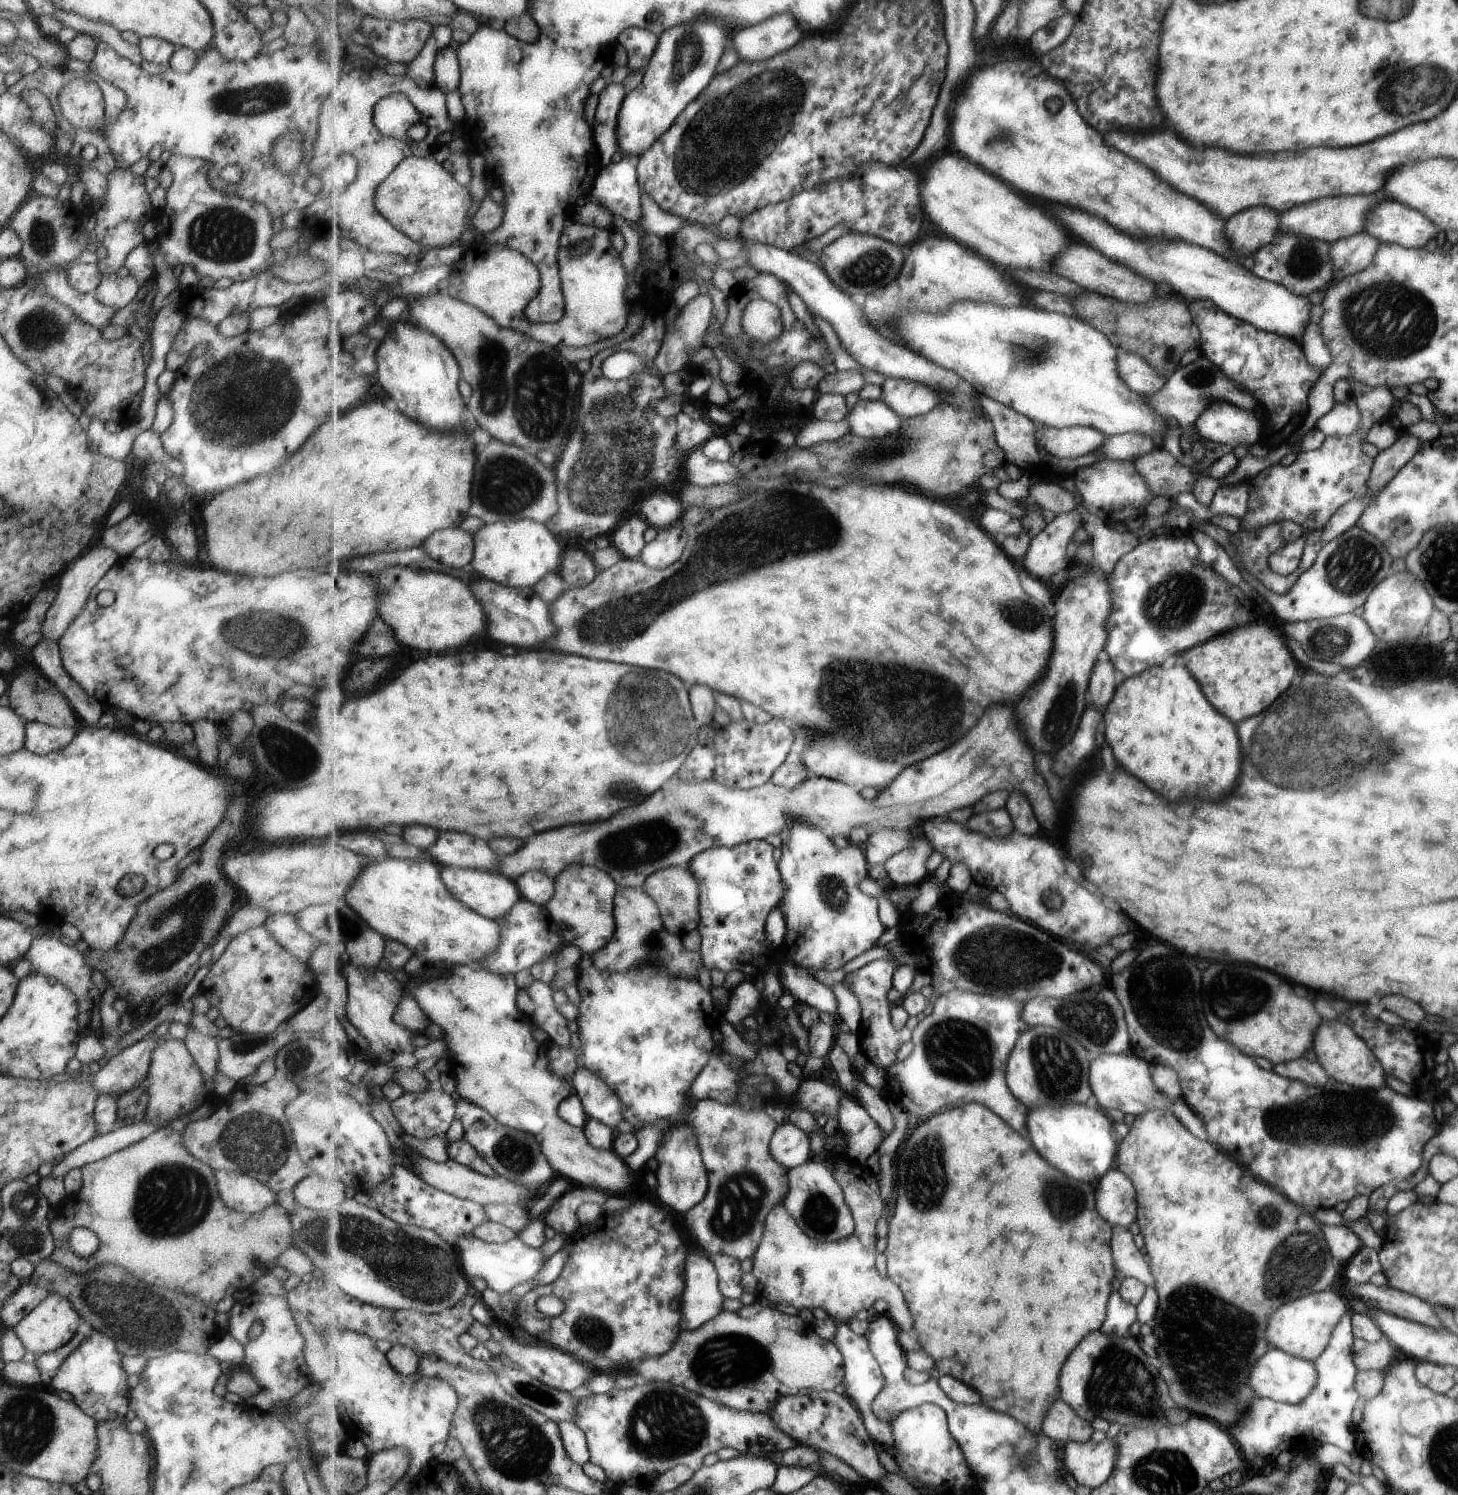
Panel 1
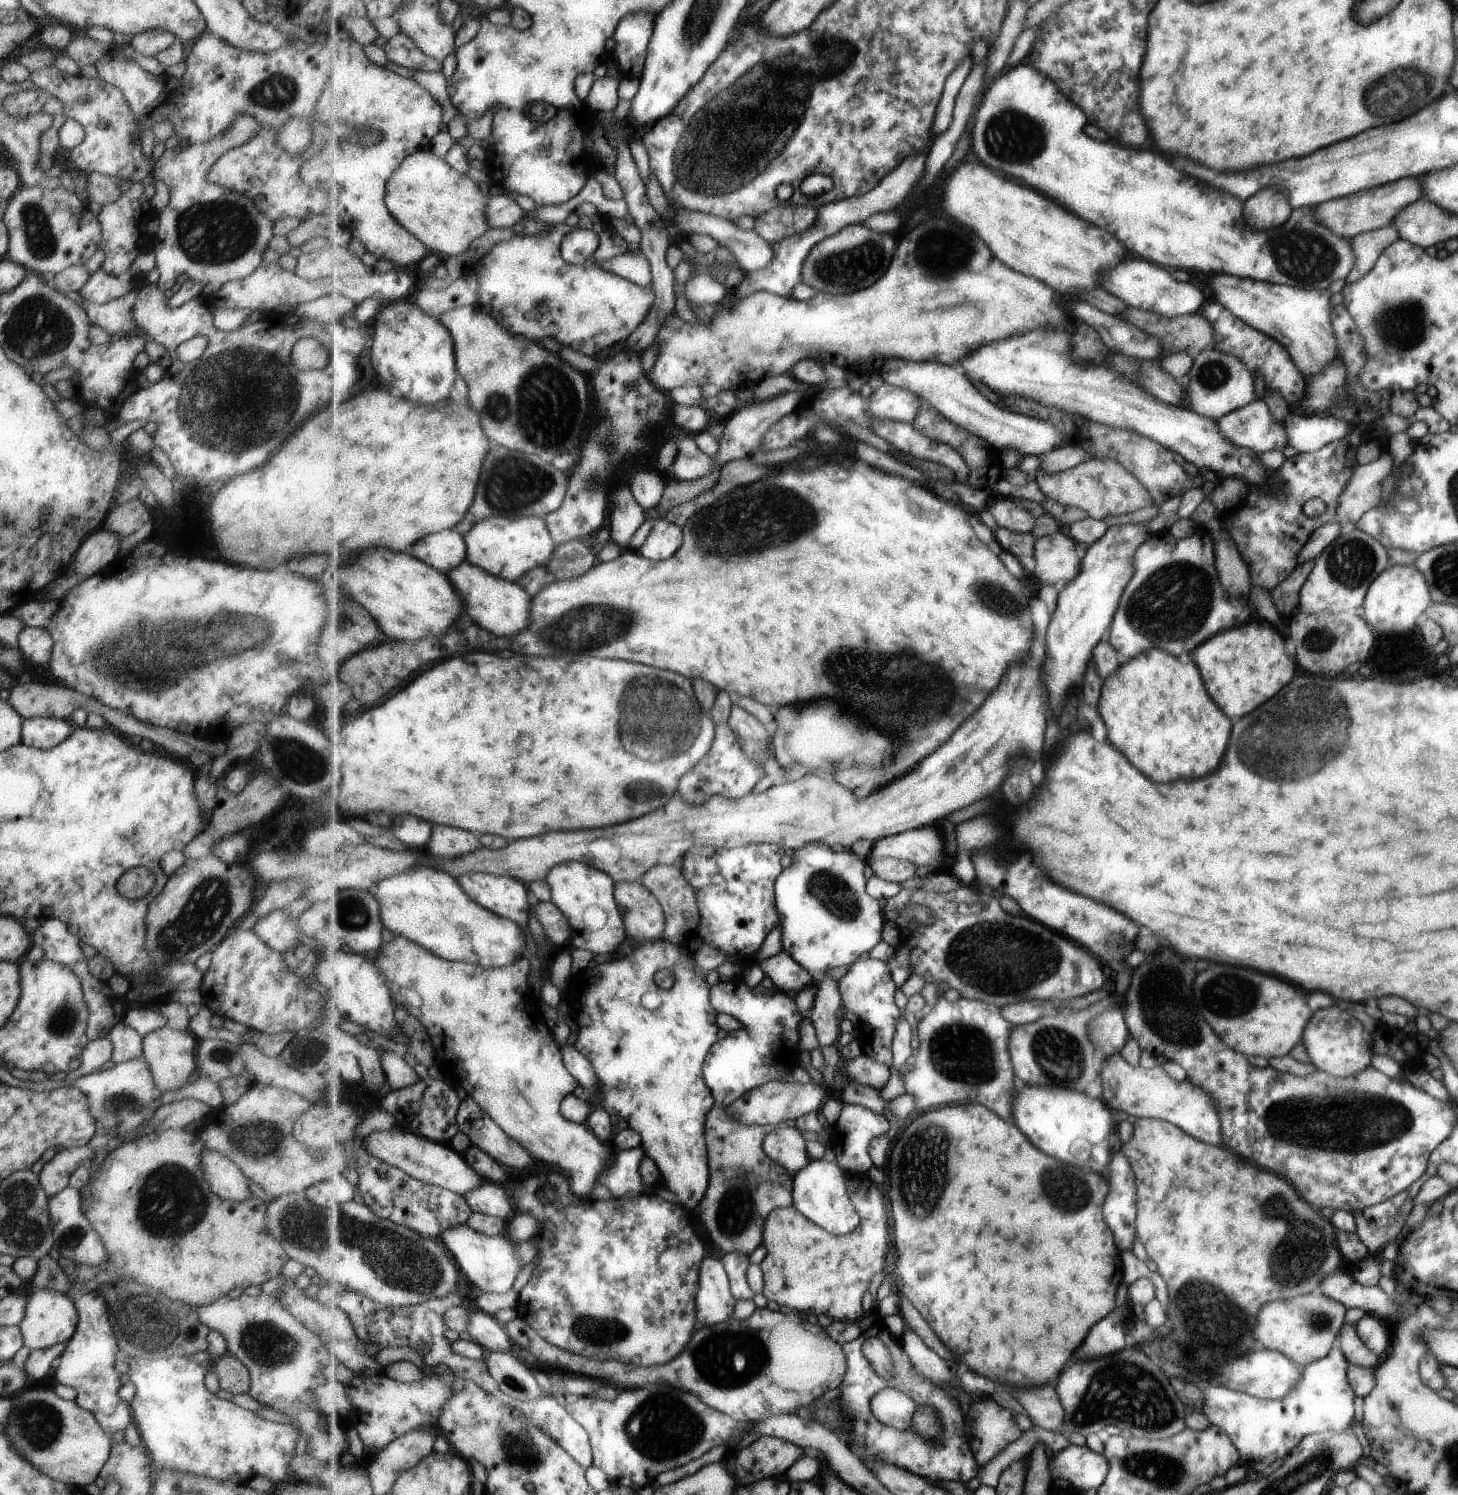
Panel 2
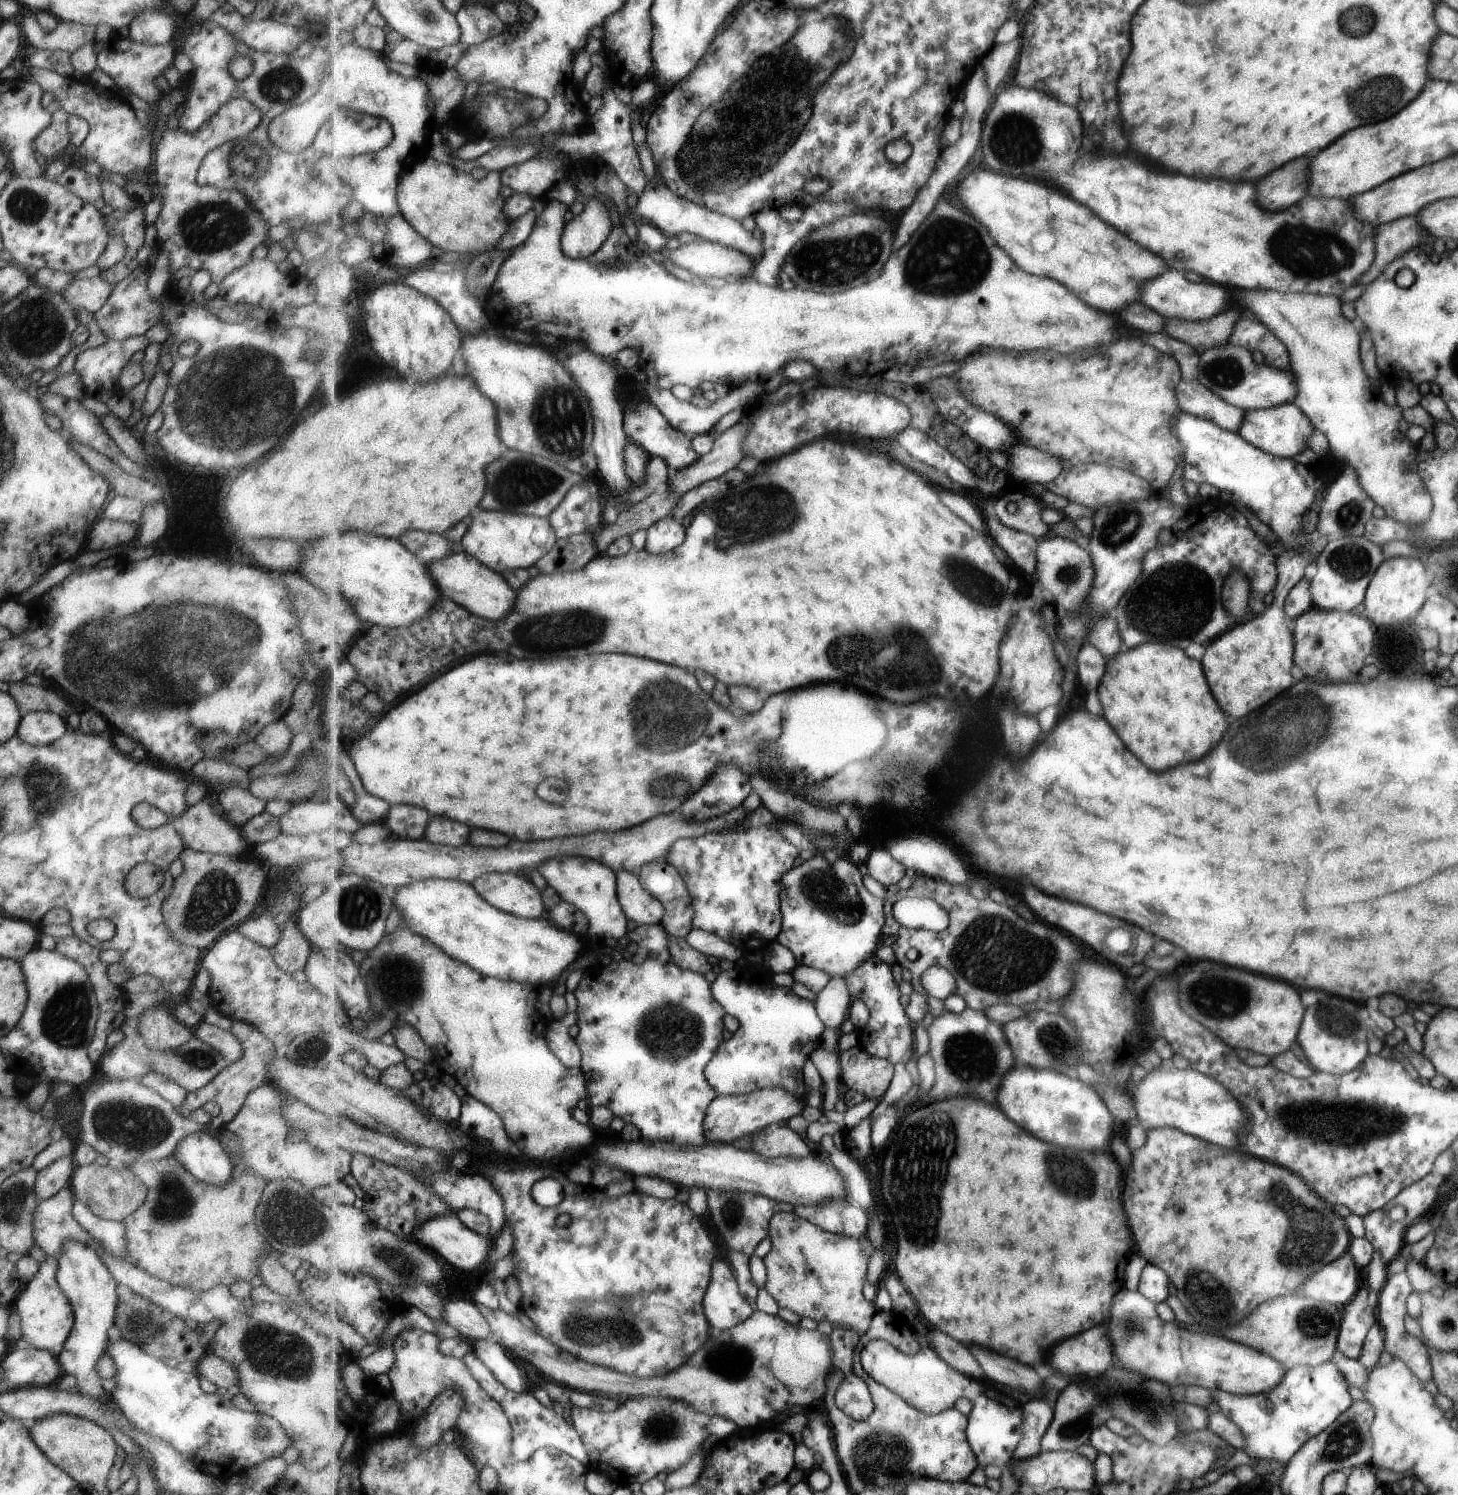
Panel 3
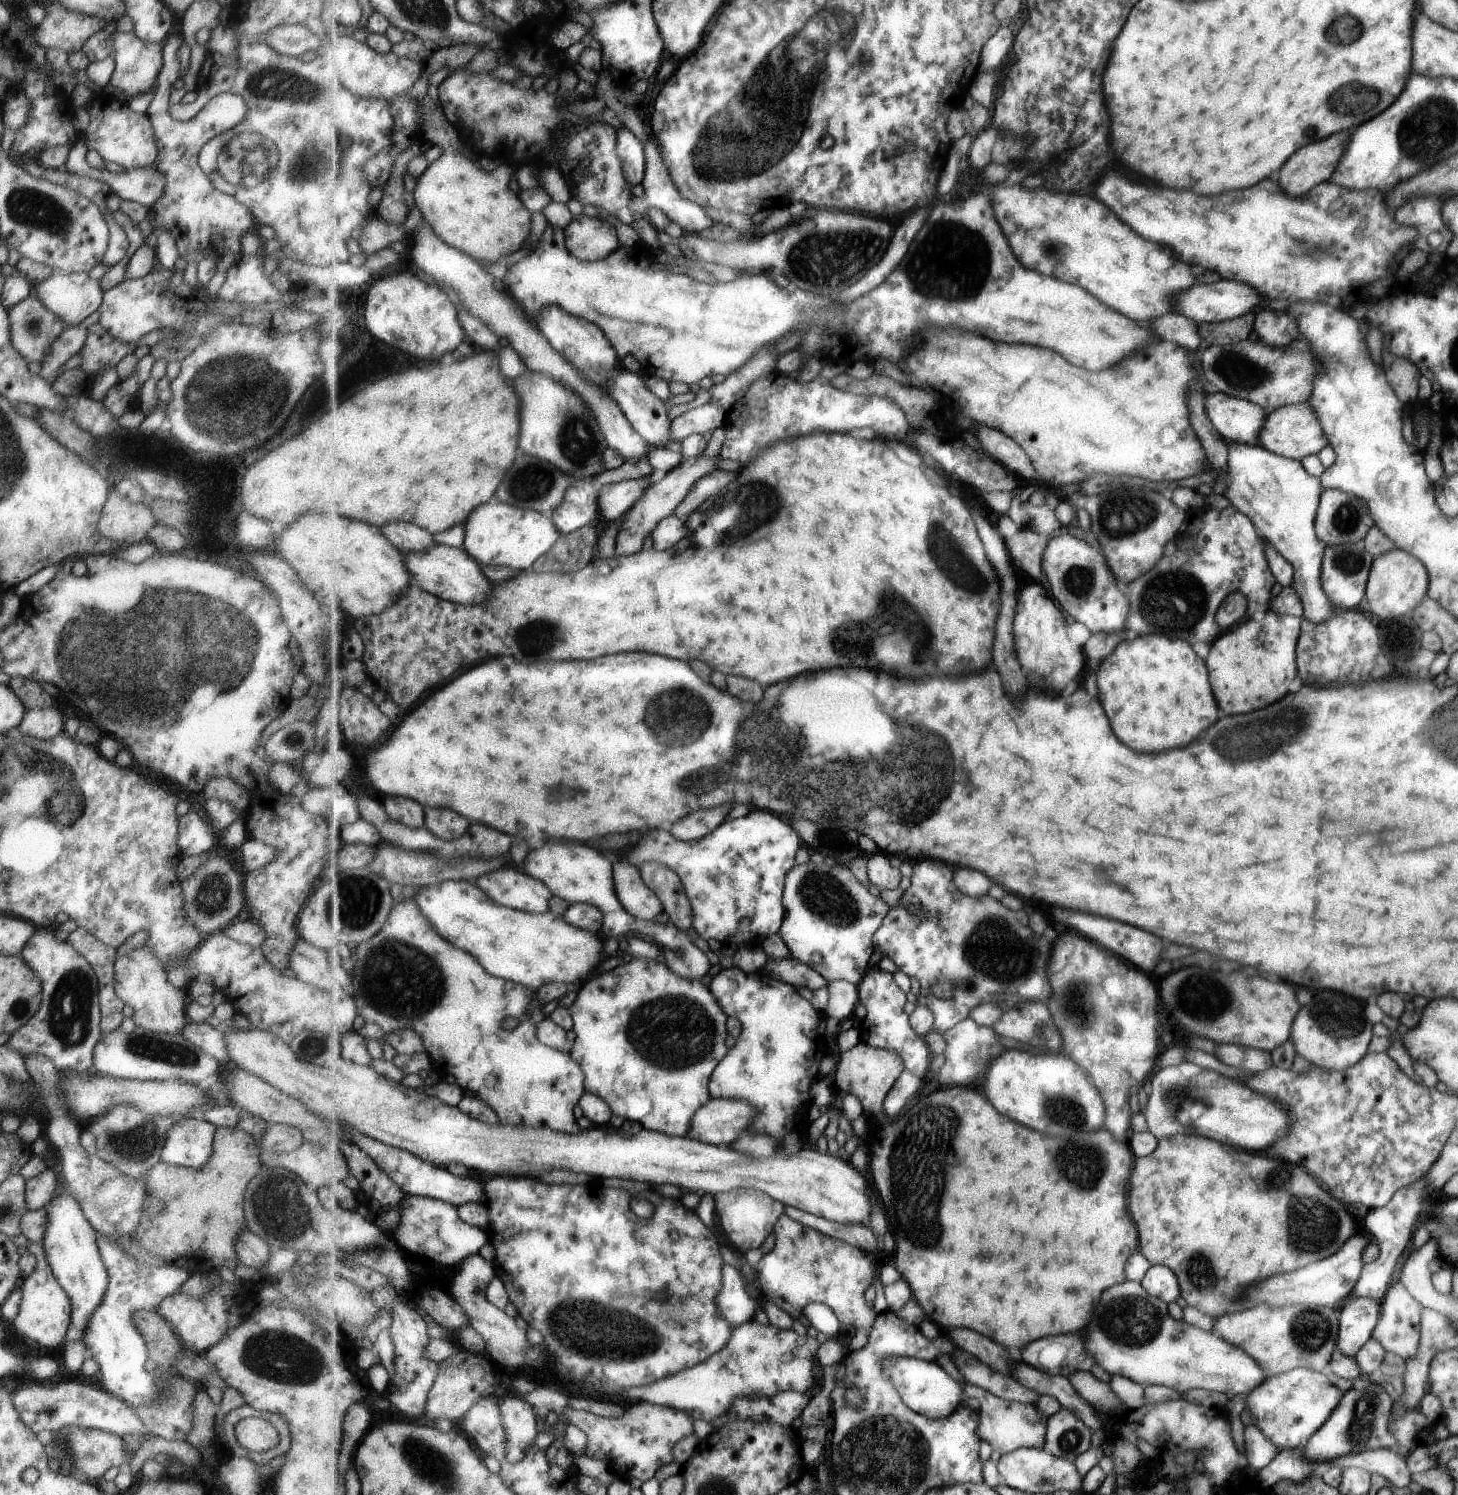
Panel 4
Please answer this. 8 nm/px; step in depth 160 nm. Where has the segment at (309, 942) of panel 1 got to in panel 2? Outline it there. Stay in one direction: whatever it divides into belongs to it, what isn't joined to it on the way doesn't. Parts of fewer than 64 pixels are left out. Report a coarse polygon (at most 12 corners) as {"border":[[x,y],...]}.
{"border":[[305,897],[264,915],[251,926],[282,953],[299,942],[298,916]]}

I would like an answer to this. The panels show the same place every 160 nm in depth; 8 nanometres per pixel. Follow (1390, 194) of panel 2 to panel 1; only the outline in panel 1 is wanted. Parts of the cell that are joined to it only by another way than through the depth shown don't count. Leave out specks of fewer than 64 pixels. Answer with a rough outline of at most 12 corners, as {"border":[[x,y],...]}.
{"border":[[1381,190],[1283,211],[1279,233],[1330,244],[1360,233]]}

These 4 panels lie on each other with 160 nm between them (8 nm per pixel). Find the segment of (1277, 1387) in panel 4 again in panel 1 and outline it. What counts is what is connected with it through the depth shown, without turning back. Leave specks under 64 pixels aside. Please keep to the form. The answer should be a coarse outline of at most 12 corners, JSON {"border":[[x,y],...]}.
{"border":[[1352,1310],[1299,1403],[1255,1397],[1227,1428],[1247,1462],[1328,1442],[1355,1450]]}

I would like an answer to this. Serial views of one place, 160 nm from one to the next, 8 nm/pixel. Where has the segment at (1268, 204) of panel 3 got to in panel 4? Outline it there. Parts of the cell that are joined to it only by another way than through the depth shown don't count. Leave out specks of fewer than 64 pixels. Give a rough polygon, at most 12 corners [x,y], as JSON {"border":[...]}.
{"border":[[1349,130],[1305,144],[1277,178],[1296,197],[1329,180]]}

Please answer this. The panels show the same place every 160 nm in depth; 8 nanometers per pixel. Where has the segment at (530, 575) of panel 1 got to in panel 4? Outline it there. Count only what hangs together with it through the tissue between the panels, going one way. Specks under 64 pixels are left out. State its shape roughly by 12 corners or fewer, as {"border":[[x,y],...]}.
{"border":[[491,500],[464,548],[483,565],[531,569],[561,538],[551,514]]}

